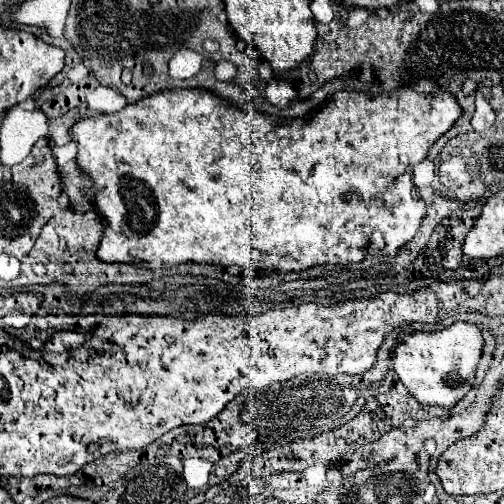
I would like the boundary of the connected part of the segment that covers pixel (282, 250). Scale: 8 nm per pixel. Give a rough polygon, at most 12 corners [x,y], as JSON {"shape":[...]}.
{"shape":[[204,88],[78,120],[96,256],[394,256],[454,94]]}

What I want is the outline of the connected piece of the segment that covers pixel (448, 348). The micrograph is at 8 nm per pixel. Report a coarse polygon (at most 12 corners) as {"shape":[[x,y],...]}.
{"shape":[[476,324],[410,332],[398,380],[422,404],[452,408],[474,382]]}

